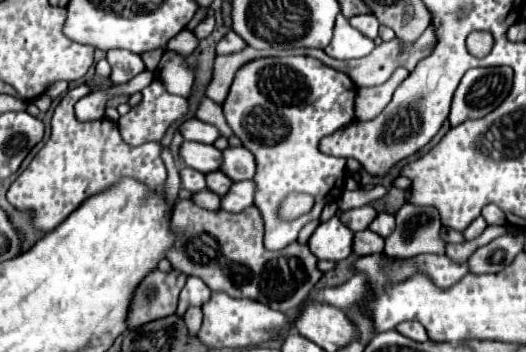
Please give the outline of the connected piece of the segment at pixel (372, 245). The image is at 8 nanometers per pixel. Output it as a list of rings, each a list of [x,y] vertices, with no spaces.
[[[364,230],[364,232],[354,234],[352,252],[356,256],[368,256],[368,254],[376,254],[376,252],[382,252],[382,250],[384,250],[384,238],[380,238],[372,230]]]

